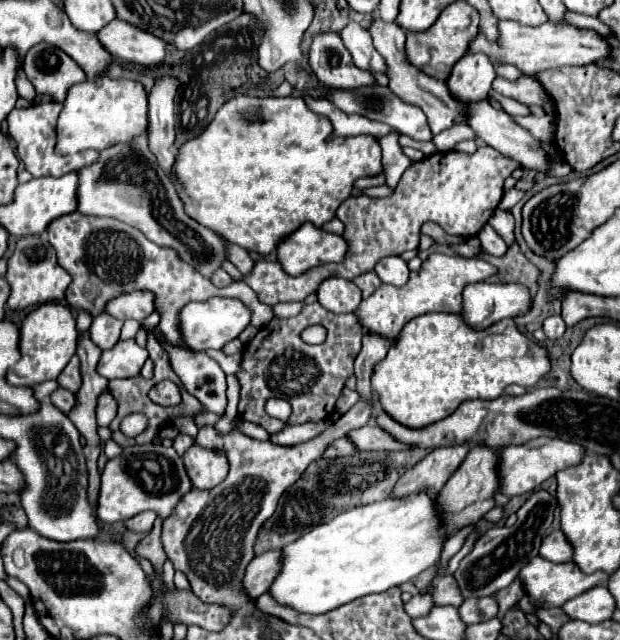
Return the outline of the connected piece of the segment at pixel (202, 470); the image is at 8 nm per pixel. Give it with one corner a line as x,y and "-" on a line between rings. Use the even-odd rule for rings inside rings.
193,444
185,452
183,462
185,462
185,470
189,472
189,480
197,490
205,490
221,484
229,472
229,464
223,454
215,454
213,450
207,450
197,444

